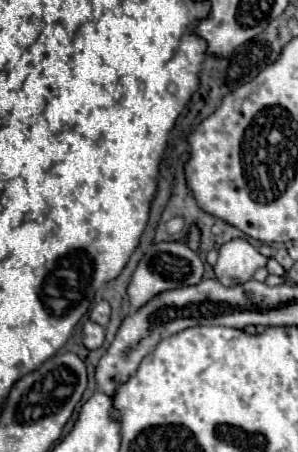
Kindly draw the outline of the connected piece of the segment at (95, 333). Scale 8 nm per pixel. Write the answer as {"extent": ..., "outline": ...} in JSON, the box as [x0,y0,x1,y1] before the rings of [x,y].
{"extent":[83,321,105,351],"outline":[[[85,321],[83,325],[83,345],[93,351],[93,349],[99,349],[105,341],[105,329],[99,327],[97,323],[91,323],[91,321]]]}

